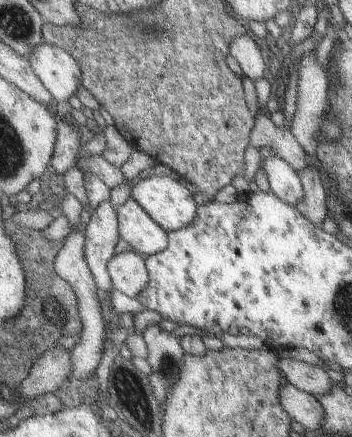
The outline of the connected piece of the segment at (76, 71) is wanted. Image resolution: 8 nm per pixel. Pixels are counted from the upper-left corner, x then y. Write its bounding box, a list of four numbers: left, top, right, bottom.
[28,41,84,101]

